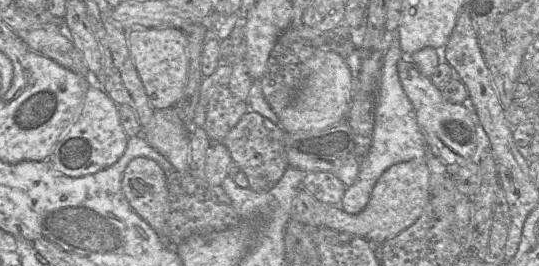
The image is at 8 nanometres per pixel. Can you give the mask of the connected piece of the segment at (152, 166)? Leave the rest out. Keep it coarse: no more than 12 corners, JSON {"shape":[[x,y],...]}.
{"shape":[[136,157],[123,173],[131,208],[172,248],[167,237],[167,176]]}

